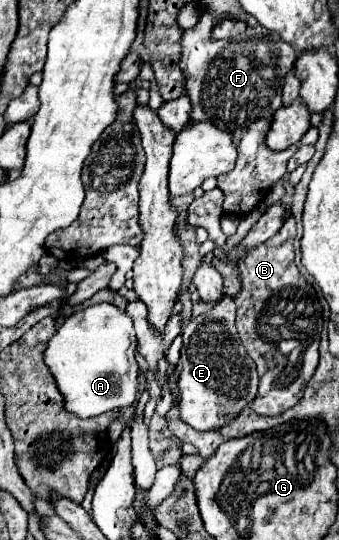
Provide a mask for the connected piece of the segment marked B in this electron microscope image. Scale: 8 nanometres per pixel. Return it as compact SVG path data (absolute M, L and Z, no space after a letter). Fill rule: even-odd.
M289 218L273 238L255 246L239 262L241 290L235 296L237 330L247 354L257 364L259 392L251 408L261 416L279 416L295 406L319 362L319 338L323 328L321 304L313 286L307 284L293 262L293 238L295 220ZM283 340L299 340L299 348L287 356L279 350Z

